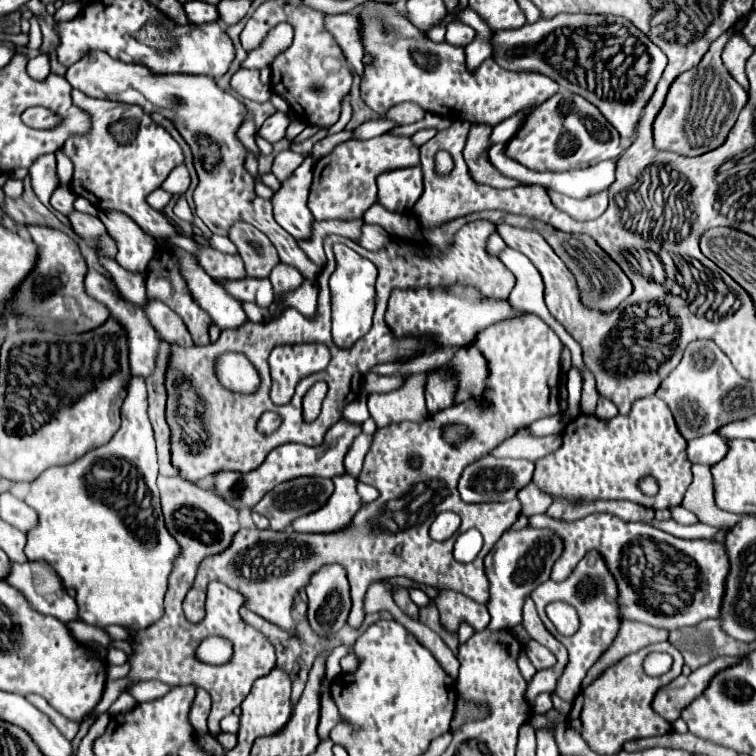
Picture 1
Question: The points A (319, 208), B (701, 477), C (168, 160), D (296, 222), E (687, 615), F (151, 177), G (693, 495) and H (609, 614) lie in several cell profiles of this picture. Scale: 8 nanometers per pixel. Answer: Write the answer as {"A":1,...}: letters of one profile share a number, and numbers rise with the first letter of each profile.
{"A":1,"B":2,"C":3,"D":4,"E":5,"F":3,"G":2,"H":6}

